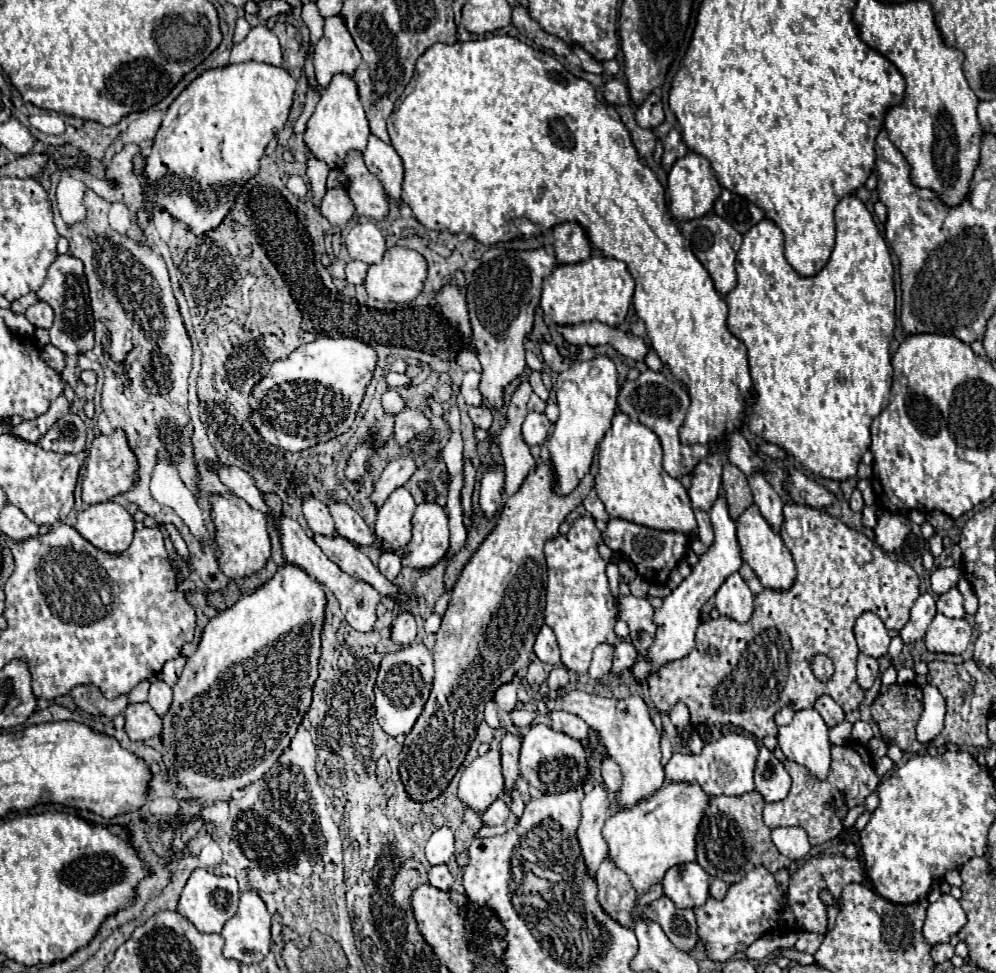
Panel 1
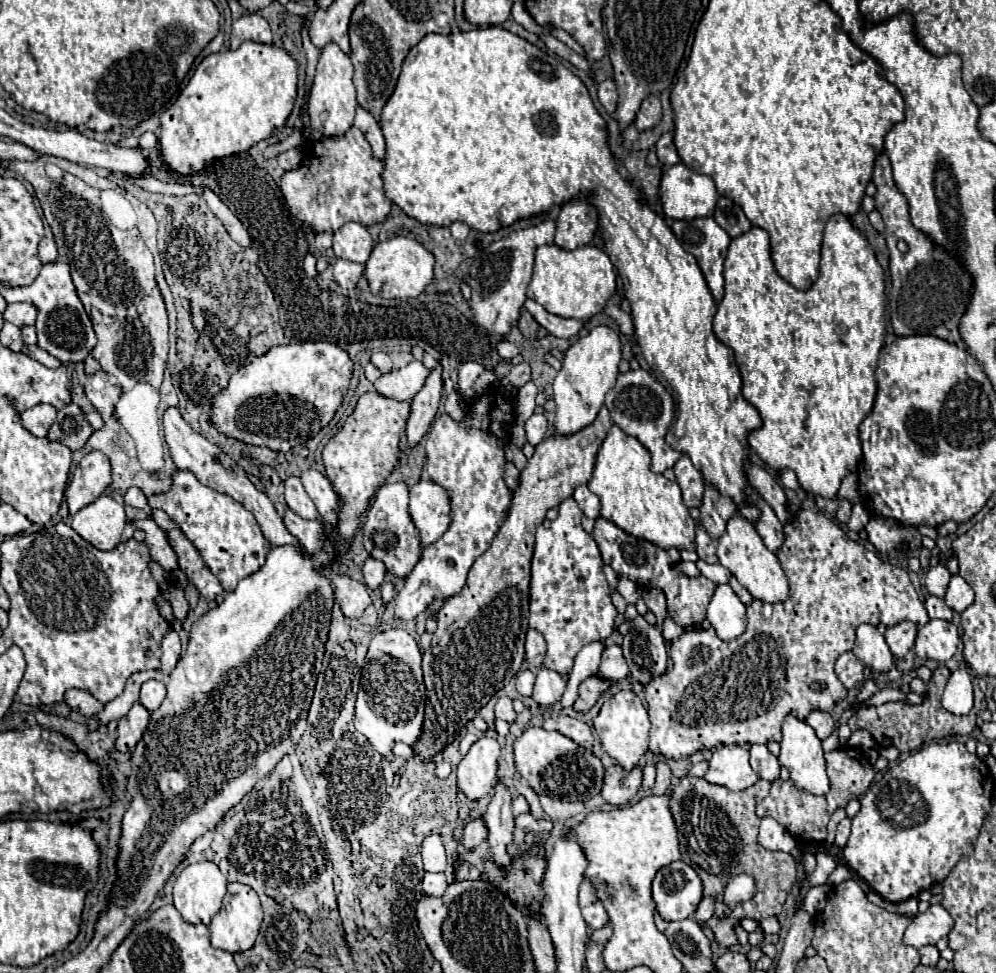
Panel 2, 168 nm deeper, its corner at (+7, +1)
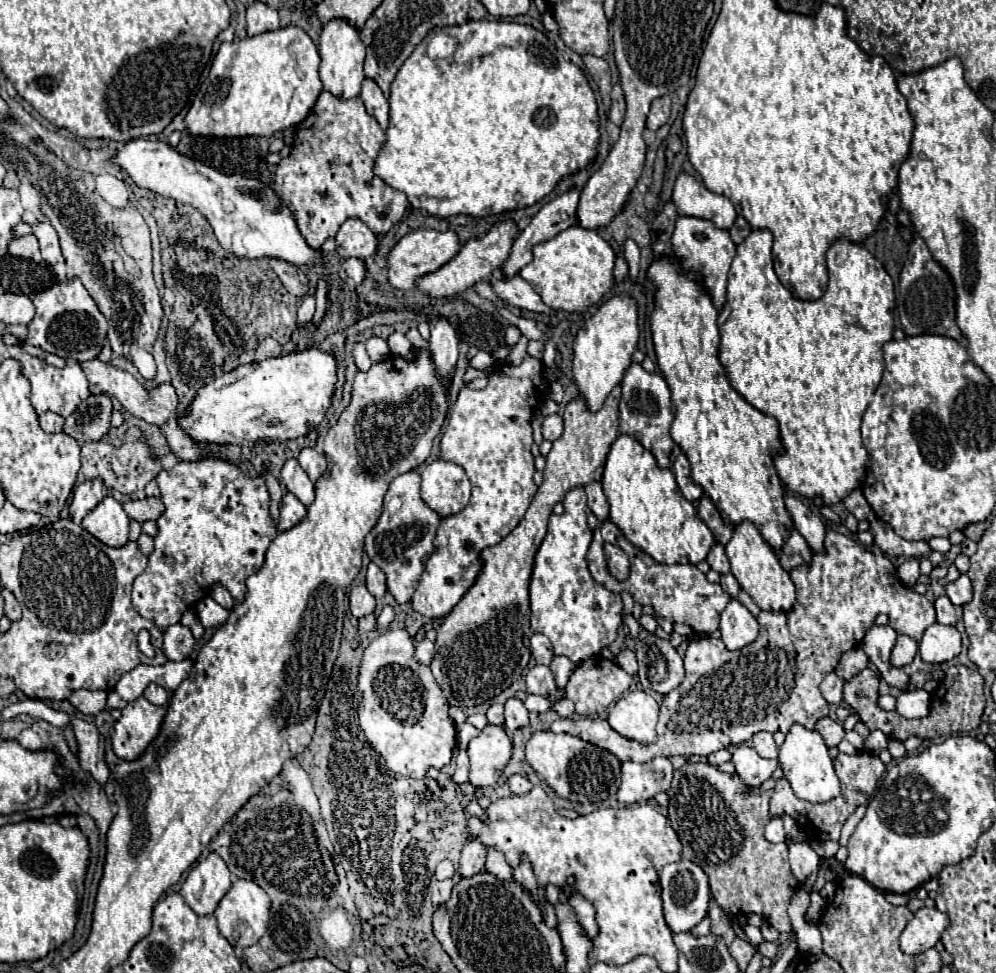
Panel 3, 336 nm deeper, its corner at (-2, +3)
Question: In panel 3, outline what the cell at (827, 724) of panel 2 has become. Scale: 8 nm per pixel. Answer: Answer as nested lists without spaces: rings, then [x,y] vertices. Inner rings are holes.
[[[830,717],[820,719],[820,721],[816,723],[816,731],[824,737],[824,741],[826,741],[828,747],[838,745],[838,743],[842,741],[842,737],[844,737],[844,727],[842,727],[842,723],[838,723],[838,721],[830,719]]]

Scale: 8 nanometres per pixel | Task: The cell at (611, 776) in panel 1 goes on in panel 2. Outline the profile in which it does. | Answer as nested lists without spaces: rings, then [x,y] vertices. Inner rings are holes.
[[[613,765],[605,771],[605,783],[603,783],[603,799],[609,805],[625,805],[629,803],[637,791],[641,789],[643,781],[643,769],[637,765],[633,771],[625,771],[619,765]]]

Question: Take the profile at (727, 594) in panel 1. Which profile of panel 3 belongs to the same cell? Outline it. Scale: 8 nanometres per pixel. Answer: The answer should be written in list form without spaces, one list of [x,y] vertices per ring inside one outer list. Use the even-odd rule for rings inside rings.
[[[730,599],[730,603],[720,615],[720,633],[724,645],[730,651],[742,649],[756,639],[758,621],[738,599]]]

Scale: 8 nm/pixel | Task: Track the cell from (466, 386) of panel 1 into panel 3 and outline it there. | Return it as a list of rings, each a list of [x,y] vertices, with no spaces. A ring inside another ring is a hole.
[[[478,351],[478,353],[472,357],[470,365],[472,365],[474,369],[480,369],[480,371],[490,371],[490,369],[496,365],[496,359],[494,359],[490,353],[486,353],[486,351]]]

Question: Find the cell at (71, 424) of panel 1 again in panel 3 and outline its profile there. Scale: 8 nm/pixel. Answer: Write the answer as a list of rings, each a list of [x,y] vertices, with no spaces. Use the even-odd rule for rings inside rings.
[[[92,395],[78,405],[78,409],[66,419],[64,433],[78,443],[100,441],[110,429],[112,401],[106,395]]]

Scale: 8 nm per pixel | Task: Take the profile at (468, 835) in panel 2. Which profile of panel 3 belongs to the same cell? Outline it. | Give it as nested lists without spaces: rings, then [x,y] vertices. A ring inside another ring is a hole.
[[[472,839],[464,845],[462,849],[462,859],[460,859],[460,877],[472,877],[484,869],[486,861],[486,847],[478,841]]]

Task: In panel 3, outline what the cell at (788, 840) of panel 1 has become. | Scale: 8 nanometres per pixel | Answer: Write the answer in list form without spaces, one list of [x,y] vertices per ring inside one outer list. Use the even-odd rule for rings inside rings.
[[[770,819],[766,825],[766,839],[770,843],[782,843],[784,841],[784,825],[782,819]]]

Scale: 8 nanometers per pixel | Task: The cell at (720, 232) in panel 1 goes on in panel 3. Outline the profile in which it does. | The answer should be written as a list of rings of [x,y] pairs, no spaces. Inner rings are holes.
[[[678,217],[676,221],[676,229],[672,235],[672,245],[674,245],[674,253],[676,257],[680,257],[682,265],[686,269],[700,269],[702,277],[704,277],[704,285],[708,287],[708,291],[712,293],[714,305],[718,309],[722,309],[722,305],[726,303],[726,285],[728,285],[728,269],[730,263],[736,255],[736,245],[730,239],[726,229],[718,229],[712,221],[708,219],[698,219],[698,217]]]

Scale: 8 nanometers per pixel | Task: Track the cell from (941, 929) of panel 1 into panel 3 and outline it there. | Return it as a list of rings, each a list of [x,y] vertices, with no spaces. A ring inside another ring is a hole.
[[[922,907],[920,911],[914,913],[914,919],[902,931],[900,949],[908,955],[918,955],[934,947],[948,927],[950,927],[950,917],[946,913]]]

